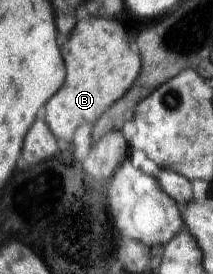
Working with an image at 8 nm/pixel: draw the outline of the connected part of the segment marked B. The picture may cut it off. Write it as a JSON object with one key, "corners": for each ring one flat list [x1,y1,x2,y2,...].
{"corners":[[87,18,76,22,71,37,63,43,67,57,67,83,63,93,47,101,45,121,56,139,71,143,73,131,81,123,97,121,135,83,141,71,141,58,129,49,127,33,116,19]]}

